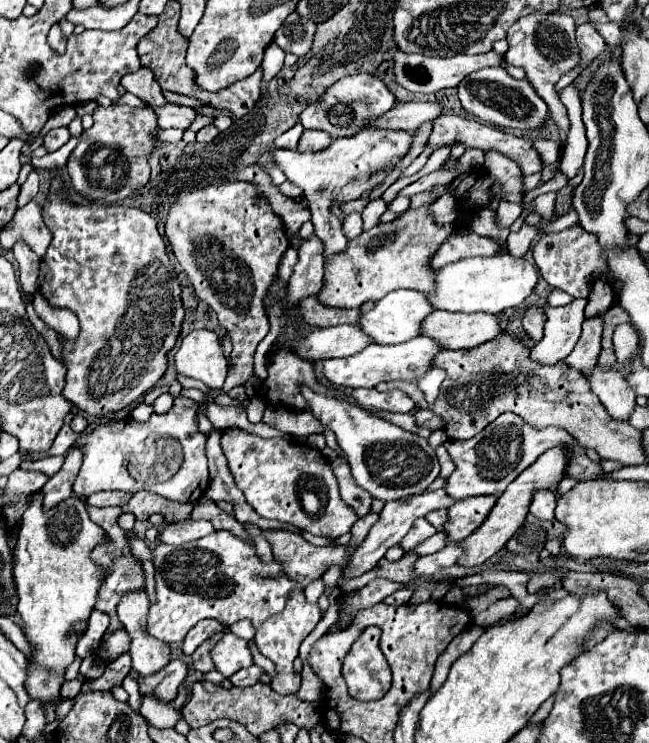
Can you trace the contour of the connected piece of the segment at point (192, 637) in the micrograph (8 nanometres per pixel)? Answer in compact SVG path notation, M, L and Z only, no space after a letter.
M203 619L203 621L199 621L199 623L187 633L187 637L185 637L185 641L183 641L183 653L185 653L185 655L191 655L199 643L203 643L207 637L211 637L211 633L215 633L215 631L219 631L219 629L225 629L223 625L219 625L219 621L213 621L213 619Z

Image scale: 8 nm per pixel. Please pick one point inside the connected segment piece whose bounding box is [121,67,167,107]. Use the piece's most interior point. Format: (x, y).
(143, 84)

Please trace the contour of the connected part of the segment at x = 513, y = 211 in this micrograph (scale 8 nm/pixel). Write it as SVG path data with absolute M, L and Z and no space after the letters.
M501 201L497 209L497 221L501 227L511 227L511 223L521 215L521 205L519 203L509 203Z

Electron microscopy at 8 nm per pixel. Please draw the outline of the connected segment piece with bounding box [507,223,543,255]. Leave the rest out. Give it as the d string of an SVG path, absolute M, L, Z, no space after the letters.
M523 225L517 233L511 233L507 237L507 243L509 243L509 253L511 255L525 255L531 247L531 241L541 233L543 229L539 225Z

